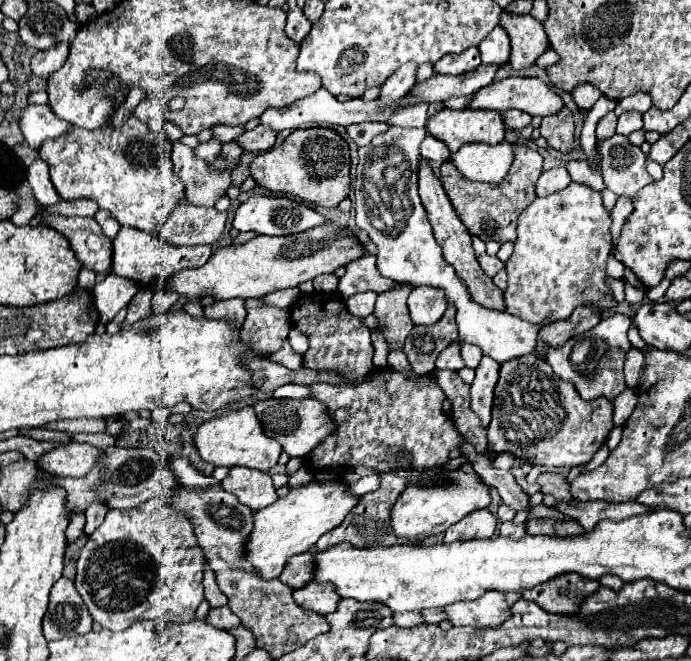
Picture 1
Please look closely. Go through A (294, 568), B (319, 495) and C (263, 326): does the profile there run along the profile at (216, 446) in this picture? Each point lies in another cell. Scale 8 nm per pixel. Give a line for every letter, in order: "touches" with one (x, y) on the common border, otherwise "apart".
A: apart
B: apart
C: apart

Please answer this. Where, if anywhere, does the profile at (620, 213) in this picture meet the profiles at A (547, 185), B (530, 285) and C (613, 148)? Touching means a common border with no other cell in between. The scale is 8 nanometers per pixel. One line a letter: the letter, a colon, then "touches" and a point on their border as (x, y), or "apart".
A: apart
B: touches (609, 230)
C: touches (625, 196)

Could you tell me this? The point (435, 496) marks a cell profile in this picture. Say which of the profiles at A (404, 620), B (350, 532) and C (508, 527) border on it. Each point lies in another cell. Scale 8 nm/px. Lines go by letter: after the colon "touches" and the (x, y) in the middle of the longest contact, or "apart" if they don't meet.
A: apart
B: touches (389, 522)
C: apart

